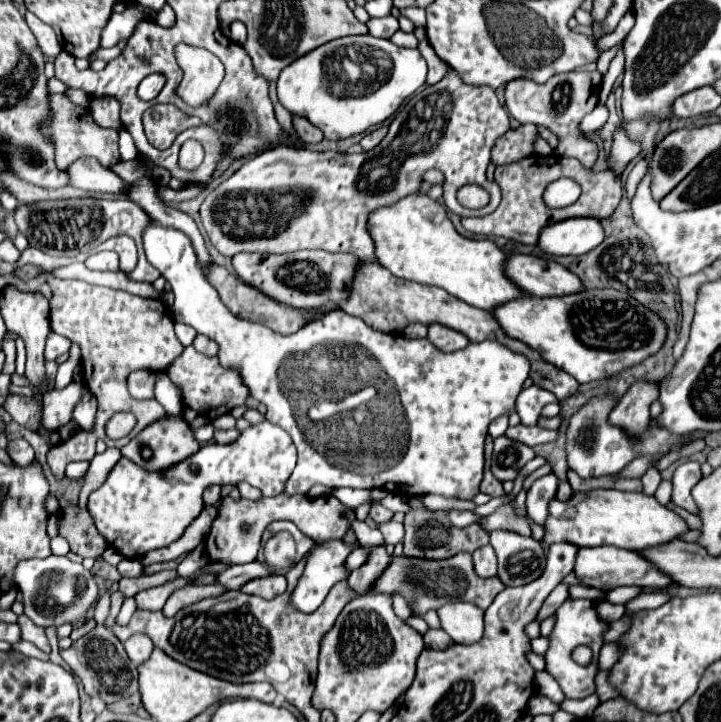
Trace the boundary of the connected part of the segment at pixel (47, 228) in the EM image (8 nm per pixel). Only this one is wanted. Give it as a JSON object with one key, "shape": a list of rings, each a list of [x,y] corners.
{"shape":[[[67,199],[67,201],[41,201],[33,205],[19,205],[15,211],[15,221],[19,231],[29,239],[31,247],[41,249],[49,255],[77,255],[79,251],[89,251],[91,247],[103,243],[111,235],[131,235],[139,249],[139,263],[133,269],[131,279],[133,281],[155,281],[161,277],[153,265],[149,265],[145,257],[145,249],[141,245],[141,233],[145,231],[145,225],[151,223],[149,215],[143,213],[143,209],[137,203],[125,201],[125,199]]]}

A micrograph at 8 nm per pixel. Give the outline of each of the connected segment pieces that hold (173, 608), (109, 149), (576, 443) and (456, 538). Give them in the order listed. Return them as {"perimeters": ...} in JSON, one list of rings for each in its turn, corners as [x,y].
{"perimeters":[[[[213,583],[213,585],[185,585],[183,589],[175,591],[165,607],[163,607],[163,615],[165,617],[175,617],[177,611],[185,605],[191,605],[191,603],[197,603],[201,599],[209,599],[209,597],[219,597],[225,593],[225,587],[219,585],[219,583]]],[[[49,93],[49,109],[53,113],[49,115],[49,121],[41,125],[45,133],[49,133],[49,139],[55,147],[55,163],[59,169],[67,169],[73,165],[73,161],[81,157],[95,157],[103,167],[111,167],[119,161],[119,147],[117,147],[117,131],[115,129],[103,129],[97,123],[93,123],[89,109],[81,109],[73,105],[65,95]]],[[[595,397],[591,399],[579,413],[575,413],[569,421],[567,429],[567,461],[569,467],[581,477],[581,479],[591,479],[591,477],[605,477],[619,473],[633,457],[641,455],[661,455],[669,451],[669,445],[675,445],[683,435],[671,435],[663,429],[645,431],[639,439],[629,439],[619,427],[613,427],[609,423],[609,411],[615,405],[615,397]]],[[[409,497],[409,511],[405,515],[405,539],[403,539],[403,547],[405,547],[405,555],[409,557],[425,557],[425,559],[447,559],[453,557],[459,551],[469,551],[473,553],[475,549],[483,547],[489,543],[489,531],[485,531],[481,525],[469,525],[469,527],[455,527],[449,519],[445,511],[433,511],[427,509],[421,501],[421,497]]]]}

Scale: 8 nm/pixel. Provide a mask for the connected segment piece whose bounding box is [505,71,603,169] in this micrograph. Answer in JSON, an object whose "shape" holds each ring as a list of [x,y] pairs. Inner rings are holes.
{"shape":[[[571,71],[571,73],[561,73],[557,77],[551,77],[547,83],[539,85],[531,79],[515,79],[509,81],[505,87],[505,105],[519,123],[535,123],[549,127],[555,135],[561,137],[561,147],[559,155],[563,157],[575,157],[579,159],[585,167],[593,167],[597,159],[597,145],[589,141],[577,127],[579,121],[595,109],[599,101],[599,89],[601,89],[601,79],[603,75],[589,73],[589,71]]]}

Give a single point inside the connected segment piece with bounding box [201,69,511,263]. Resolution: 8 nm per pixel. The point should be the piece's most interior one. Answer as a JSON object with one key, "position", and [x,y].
{"position":[287,199]}

